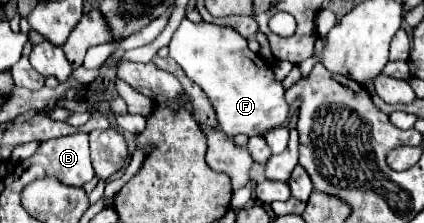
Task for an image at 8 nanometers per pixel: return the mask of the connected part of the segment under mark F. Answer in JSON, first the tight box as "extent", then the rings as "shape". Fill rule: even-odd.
{"extent":[169,18,289,136],"shape":[[[183,18],[169,42],[169,56],[207,94],[217,112],[219,128],[227,136],[261,136],[285,122],[289,106],[281,82],[275,82],[271,66],[253,54],[247,48],[247,40],[231,28],[207,22],[195,24]]]}

